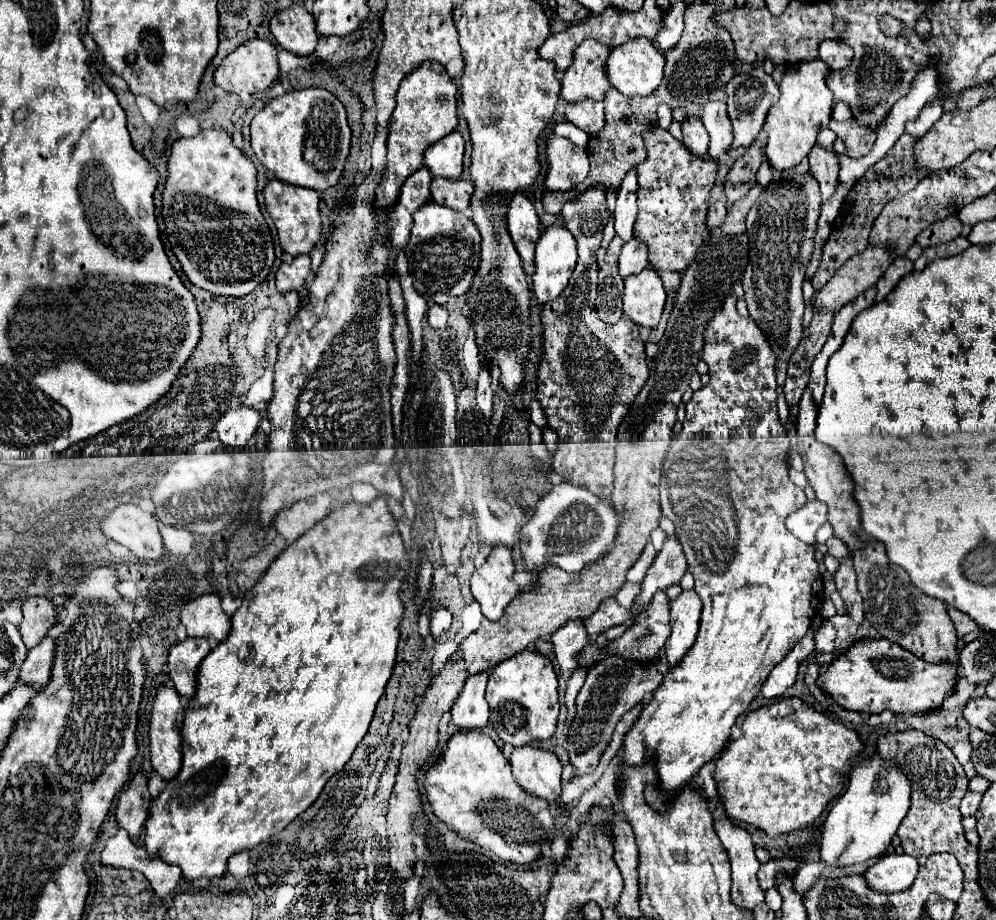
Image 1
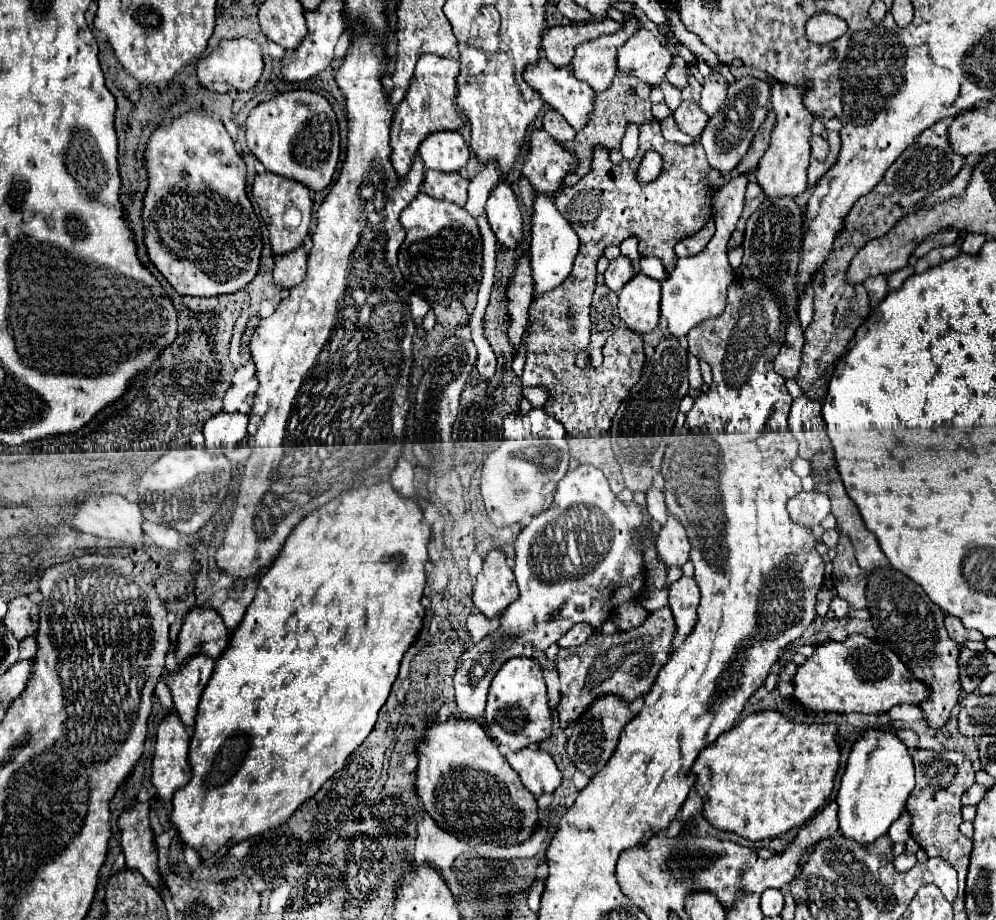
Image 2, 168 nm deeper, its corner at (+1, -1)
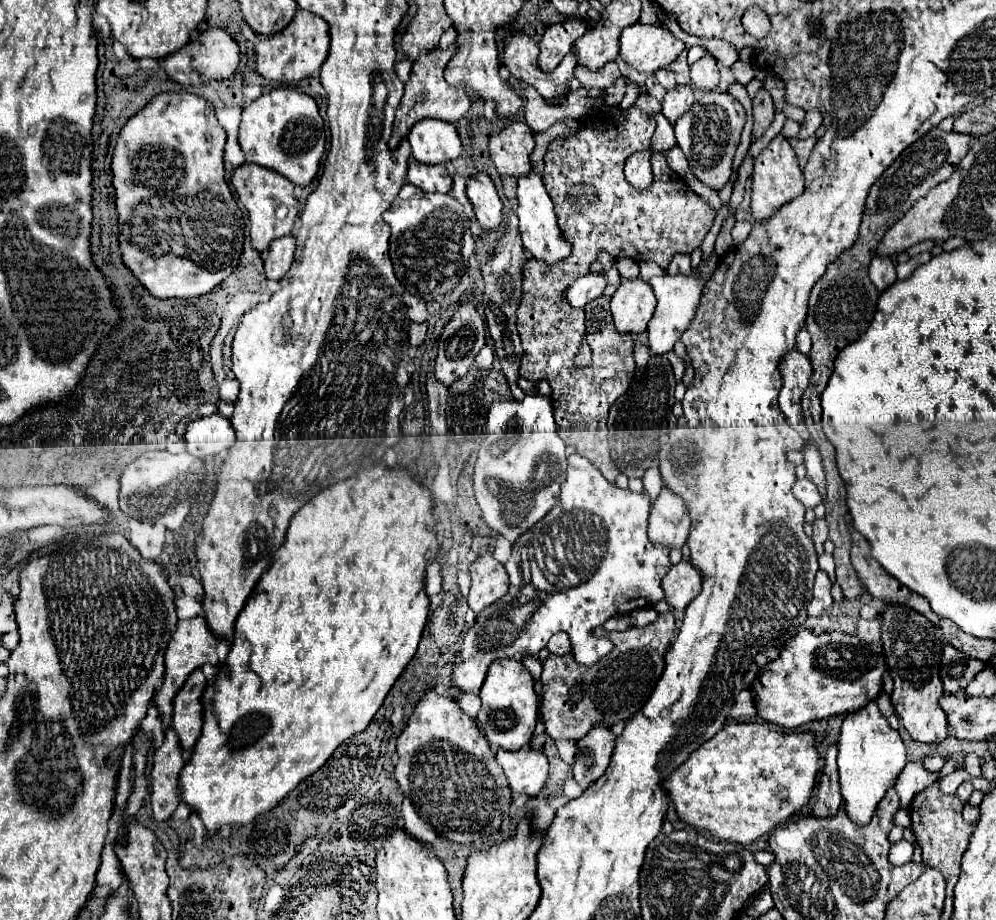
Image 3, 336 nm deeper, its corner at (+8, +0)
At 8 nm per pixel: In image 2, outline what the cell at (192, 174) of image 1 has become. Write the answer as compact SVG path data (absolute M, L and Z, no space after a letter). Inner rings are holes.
M192 109L176 117L170 125L158 125L144 149L148 187L144 191L142 225L148 259L178 295L214 297L246 287L256 271L262 251L260 223L246 197L246 165L238 155L232 137L222 121L212 119L202 109Z

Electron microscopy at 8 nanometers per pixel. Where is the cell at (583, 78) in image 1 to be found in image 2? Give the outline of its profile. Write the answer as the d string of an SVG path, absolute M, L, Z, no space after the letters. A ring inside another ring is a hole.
M628 13L622 21L622 27L616 33L600 35L592 41L578 45L572 59L574 75L580 81L586 81L594 91L604 91L618 71L616 65L618 45L622 45L638 29L640 29L638 19Z

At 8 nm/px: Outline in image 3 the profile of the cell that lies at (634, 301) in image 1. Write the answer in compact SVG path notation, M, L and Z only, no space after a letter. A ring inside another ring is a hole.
M641 278L623 280L617 292L611 296L611 314L619 332L645 332L653 310L655 294L651 292L651 286Z

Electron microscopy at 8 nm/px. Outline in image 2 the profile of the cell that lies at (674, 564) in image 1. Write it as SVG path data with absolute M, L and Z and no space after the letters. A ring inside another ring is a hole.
M668 515L668 521L660 529L656 543L658 543L660 557L668 567L672 567L672 565L680 565L682 567L688 561L690 539L686 535L684 525L674 515Z

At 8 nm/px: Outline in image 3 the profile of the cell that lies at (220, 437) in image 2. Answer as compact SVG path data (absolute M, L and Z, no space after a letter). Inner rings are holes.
M221 414L203 416L187 424L185 442L193 456L215 456L231 448L235 442L235 428L231 428L231 420Z

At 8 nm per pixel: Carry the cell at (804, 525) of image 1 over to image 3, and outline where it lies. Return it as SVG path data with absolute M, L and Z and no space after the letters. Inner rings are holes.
M803 478L803 480L797 480L793 484L793 496L805 506L805 508L815 508L817 504L821 504L821 496L819 496L819 490L815 488L815 484L811 484L811 480Z

